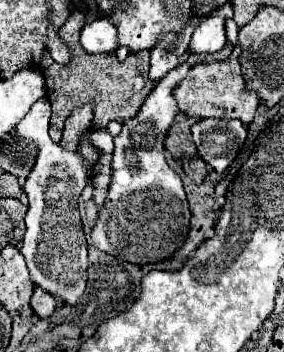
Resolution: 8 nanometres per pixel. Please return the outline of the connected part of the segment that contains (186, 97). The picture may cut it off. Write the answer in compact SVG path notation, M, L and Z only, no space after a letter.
M237 44L227 60L211 60L211 62L197 62L191 66L189 74L179 82L179 86L173 90L173 96L177 100L177 108L187 116L199 116L199 118L237 118L245 124L253 120L253 114L259 106L259 96L253 90L247 90L245 78L241 74L239 64L241 46Z

